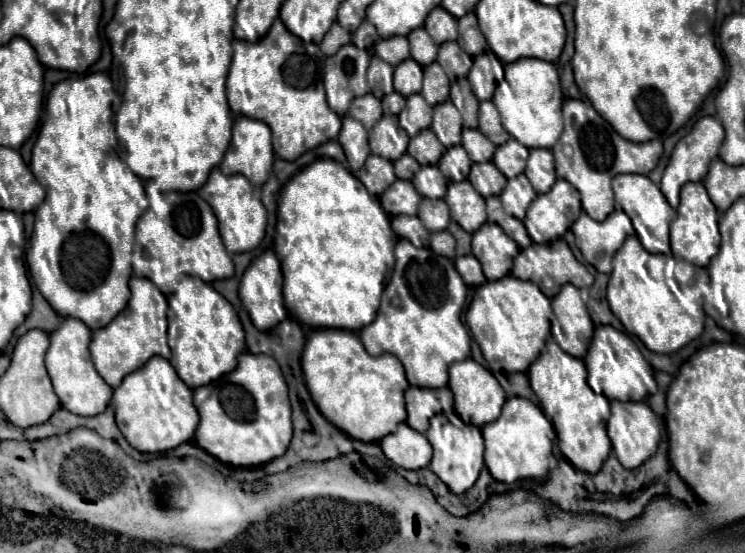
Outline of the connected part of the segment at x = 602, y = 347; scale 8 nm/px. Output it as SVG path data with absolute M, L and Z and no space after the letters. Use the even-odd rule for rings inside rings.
M597 326L589 352L585 356L585 366L589 372L589 386L593 392L607 396L609 400L635 400L643 402L657 392L657 382L653 378L653 368L647 364L635 342L615 330L613 326Z

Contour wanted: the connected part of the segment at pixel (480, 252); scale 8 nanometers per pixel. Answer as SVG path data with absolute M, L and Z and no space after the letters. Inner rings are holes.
M487 222L473 234L473 256L481 262L487 280L507 276L517 252L519 246L497 224Z

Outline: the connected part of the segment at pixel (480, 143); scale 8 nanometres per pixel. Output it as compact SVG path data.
M469 128L463 130L463 142L461 144L473 162L489 162L495 154L495 148L497 148L479 130L469 130Z

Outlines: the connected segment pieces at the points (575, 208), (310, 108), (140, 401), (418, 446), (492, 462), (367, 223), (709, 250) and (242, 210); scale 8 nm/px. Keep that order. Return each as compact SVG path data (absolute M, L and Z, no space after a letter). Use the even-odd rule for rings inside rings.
M557 180L549 192L539 194L531 202L523 224L533 242L543 244L561 238L579 214L579 192L567 180Z
M279 18L255 44L237 38L233 40L233 62L226 89L228 104L234 115L251 116L269 124L275 154L283 160L295 160L307 150L313 150L327 140L335 140L339 134L341 118L331 112L327 104L315 60L305 50L305 44L287 32Z
M153 356L143 368L123 378L121 386L113 392L113 406L117 426L125 440L139 452L167 452L183 442L193 440L199 424L199 412L193 406L193 392L179 380L169 360Z
M405 422L399 424L397 432L387 434L381 440L381 448L395 466L401 466L407 470L419 470L429 466L431 462L429 440L423 434L409 428Z
M509 398L499 420L481 428L485 440L485 466L499 482L515 482L519 478L543 478L549 470L549 454L553 448L553 426L545 414L527 398Z
M319 158L297 172L281 192L275 236L275 254L279 256L285 278L283 296L291 318L313 328L361 330L371 324L395 264L395 240L389 216L383 212L379 199L369 194L343 164Z
M687 182L682 187L677 213L677 220L671 224L671 252L673 252L673 256L705 268L709 264L709 260L717 254L721 236L718 228L719 214L715 210L715 206L709 202L707 190L701 182Z
M215 168L209 180L199 188L199 196L203 196L203 200L207 200L207 204L211 204L213 208L219 220L219 232L227 252L249 252L259 246L259 242L265 236L267 210L245 176L225 176L219 168Z

